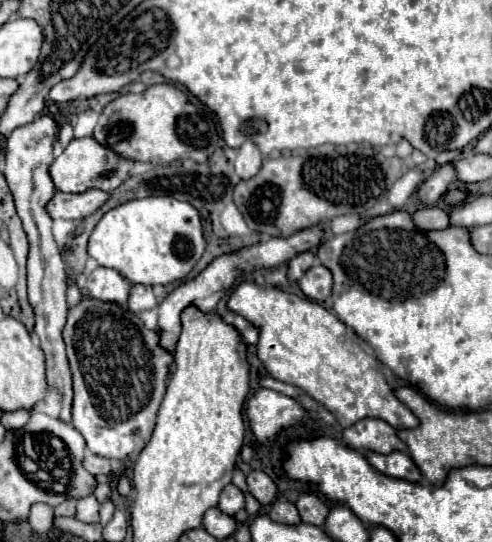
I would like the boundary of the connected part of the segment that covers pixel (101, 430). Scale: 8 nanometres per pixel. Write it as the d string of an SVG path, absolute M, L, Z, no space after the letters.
M84 299L78 307L70 309L68 323L64 329L64 343L74 377L74 427L84 435L86 445L92 453L118 461L124 461L126 457L134 459L150 441L156 413L166 393L166 373L174 365L174 359L166 357L166 353L158 349L158 333L146 329L134 315L124 315L124 309L120 309L118 305L90 299Z

